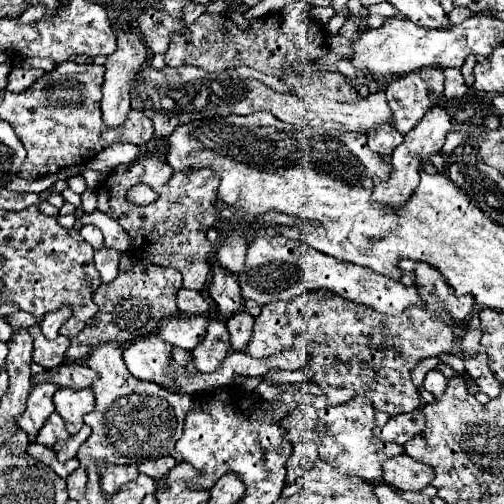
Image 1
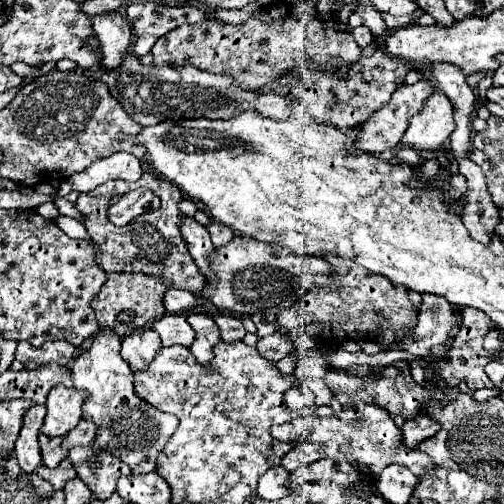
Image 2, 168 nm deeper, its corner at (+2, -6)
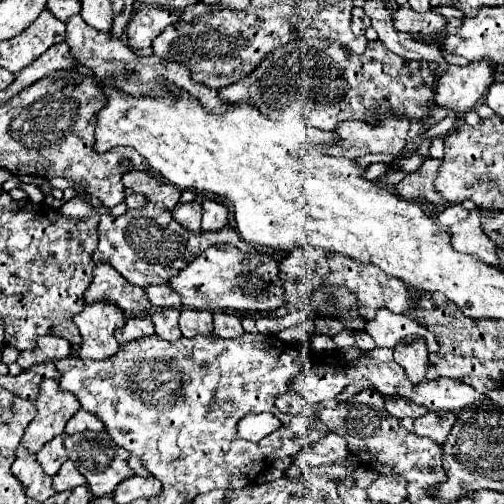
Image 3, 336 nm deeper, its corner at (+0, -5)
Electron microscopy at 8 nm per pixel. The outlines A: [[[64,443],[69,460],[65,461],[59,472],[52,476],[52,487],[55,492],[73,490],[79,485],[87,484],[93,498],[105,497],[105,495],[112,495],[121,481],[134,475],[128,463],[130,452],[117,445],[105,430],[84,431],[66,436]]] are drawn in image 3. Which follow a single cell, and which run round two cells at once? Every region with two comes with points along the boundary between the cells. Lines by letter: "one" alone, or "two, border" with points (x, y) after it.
A: two, border (69, 460), (85, 479), (86, 483)

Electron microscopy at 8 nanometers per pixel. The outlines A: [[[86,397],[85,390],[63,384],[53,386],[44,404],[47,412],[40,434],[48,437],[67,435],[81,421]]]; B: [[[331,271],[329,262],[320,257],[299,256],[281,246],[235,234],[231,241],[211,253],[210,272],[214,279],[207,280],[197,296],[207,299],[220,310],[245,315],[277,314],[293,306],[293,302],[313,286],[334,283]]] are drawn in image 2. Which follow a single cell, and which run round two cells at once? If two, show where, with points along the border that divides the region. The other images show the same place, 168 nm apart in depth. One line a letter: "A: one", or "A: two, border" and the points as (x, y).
A: one
B: one

